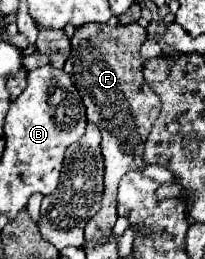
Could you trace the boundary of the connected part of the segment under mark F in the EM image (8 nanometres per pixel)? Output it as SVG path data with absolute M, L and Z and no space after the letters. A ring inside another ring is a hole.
M89 23L75 31L71 37L71 53L65 61L63 71L71 75L85 107L87 121L99 125L101 129L101 153L105 159L105 191L103 203L97 215L85 227L85 239L101 239L113 229L117 221L117 185L121 177L129 171L145 169L141 161L141 149L153 121L159 115L161 101L143 81L143 63L139 49L145 43L147 29L139 23L131 25L107 25Z

